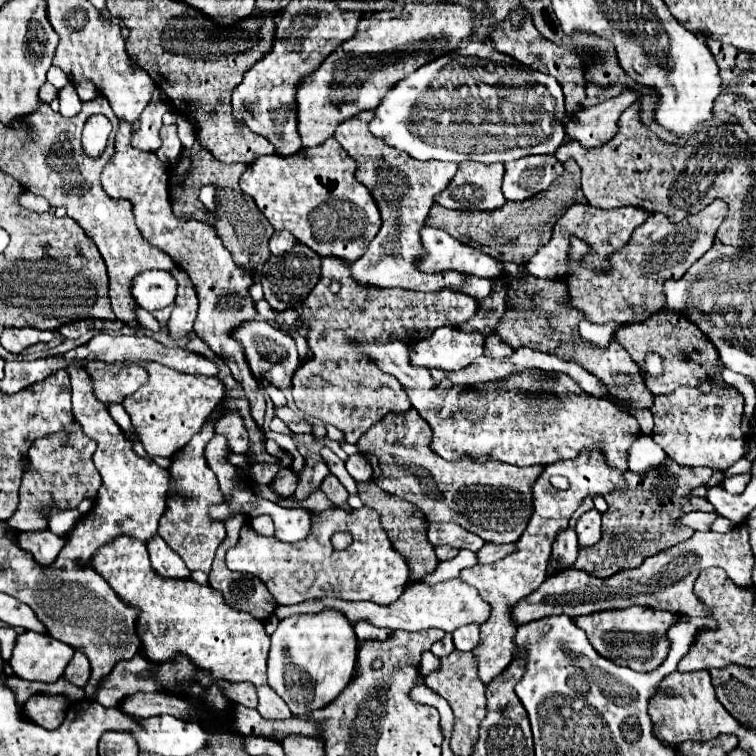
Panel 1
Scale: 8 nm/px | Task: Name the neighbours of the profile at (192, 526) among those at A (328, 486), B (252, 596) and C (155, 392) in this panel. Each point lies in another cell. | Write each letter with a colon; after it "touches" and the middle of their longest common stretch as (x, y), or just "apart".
A: apart
B: touches (216, 548)
C: touches (190, 439)

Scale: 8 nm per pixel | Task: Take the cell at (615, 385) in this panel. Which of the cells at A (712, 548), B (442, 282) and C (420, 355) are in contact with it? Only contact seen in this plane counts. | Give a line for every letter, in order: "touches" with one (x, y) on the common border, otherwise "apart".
A: apart
B: touches (490, 293)
C: touches (469, 332)

